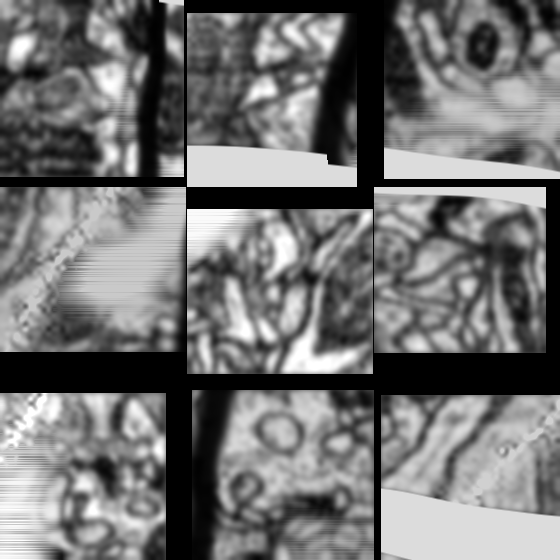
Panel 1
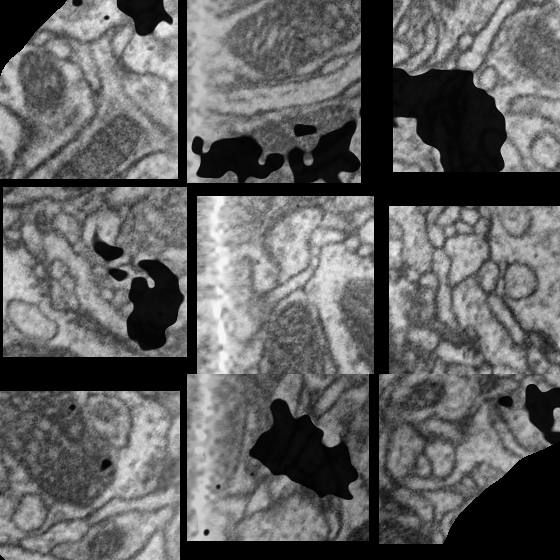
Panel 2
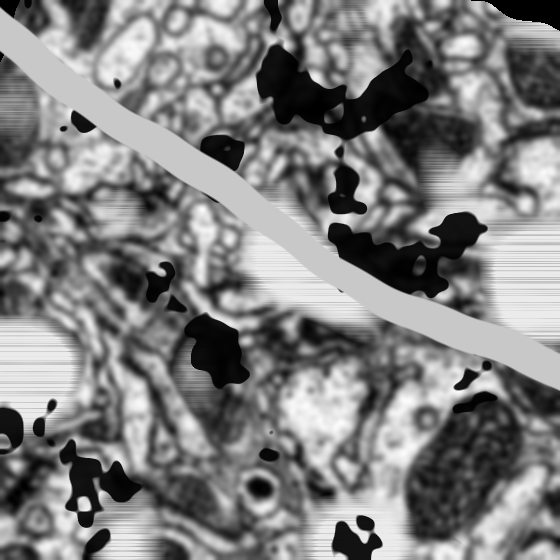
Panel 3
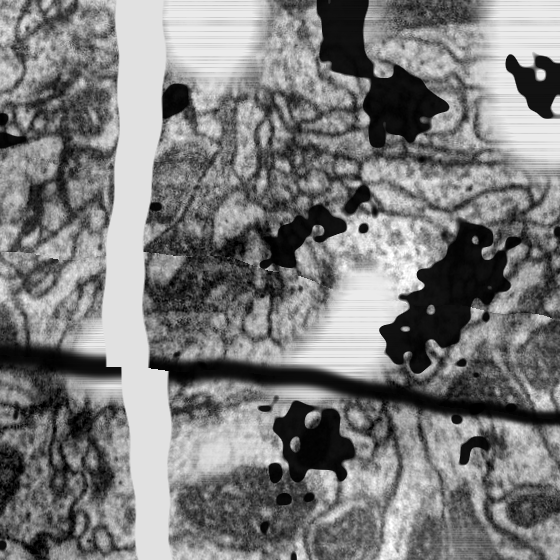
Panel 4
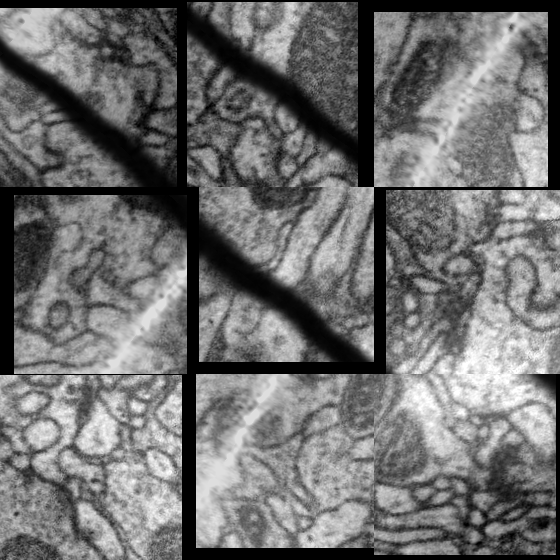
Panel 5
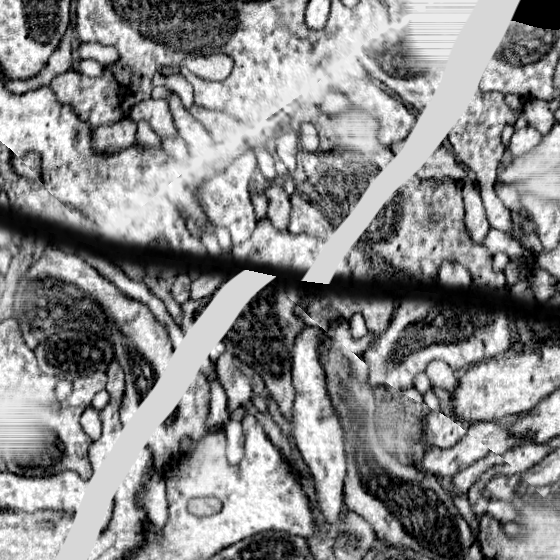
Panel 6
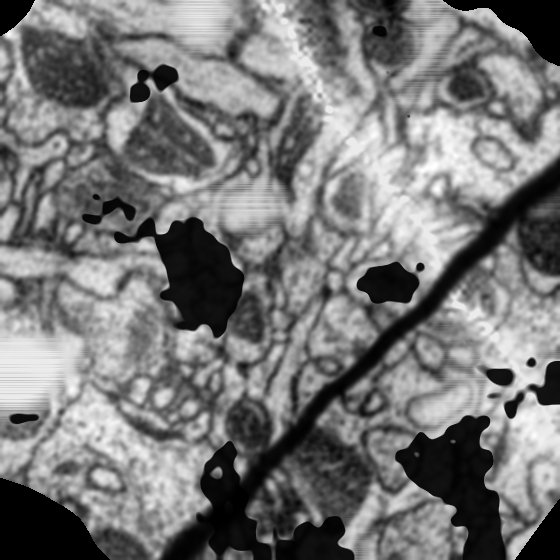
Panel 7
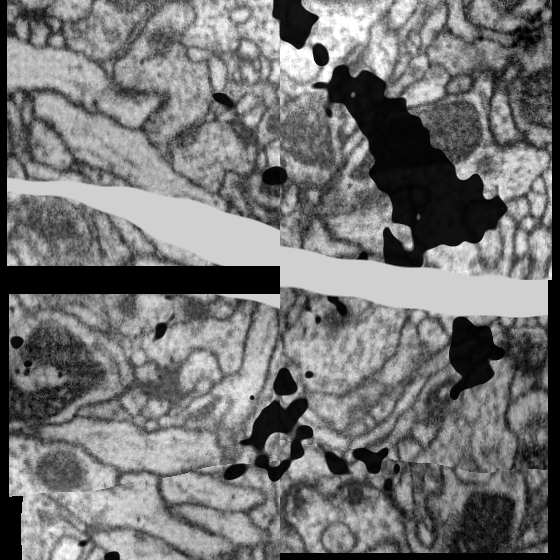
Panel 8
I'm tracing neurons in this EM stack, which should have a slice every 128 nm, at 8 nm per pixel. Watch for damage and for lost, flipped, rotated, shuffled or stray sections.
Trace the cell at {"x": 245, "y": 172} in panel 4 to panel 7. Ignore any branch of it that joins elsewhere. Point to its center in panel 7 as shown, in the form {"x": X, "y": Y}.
{"x": 162, "y": 398}

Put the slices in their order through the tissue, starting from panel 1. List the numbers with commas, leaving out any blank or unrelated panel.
1, 2, 3, 4, 5, 6, 7, 8

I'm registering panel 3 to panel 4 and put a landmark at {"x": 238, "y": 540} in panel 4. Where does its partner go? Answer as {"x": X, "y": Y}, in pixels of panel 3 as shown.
{"x": 495, "y": 481}

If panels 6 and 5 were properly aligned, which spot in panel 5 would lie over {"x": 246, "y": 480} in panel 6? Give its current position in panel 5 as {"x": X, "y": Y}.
{"x": 92, "y": 276}

